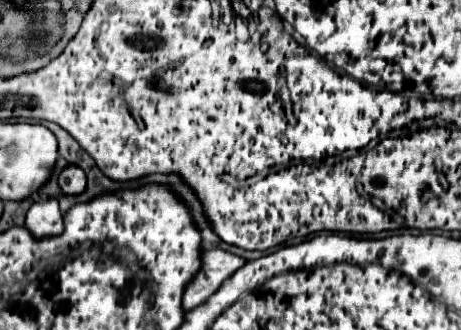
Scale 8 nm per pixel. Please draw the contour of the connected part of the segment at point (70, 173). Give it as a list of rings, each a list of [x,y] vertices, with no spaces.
[[[67,166],[61,174],[59,174],[59,186],[63,190],[63,194],[81,194],[87,186],[87,178],[85,172],[79,166]]]

